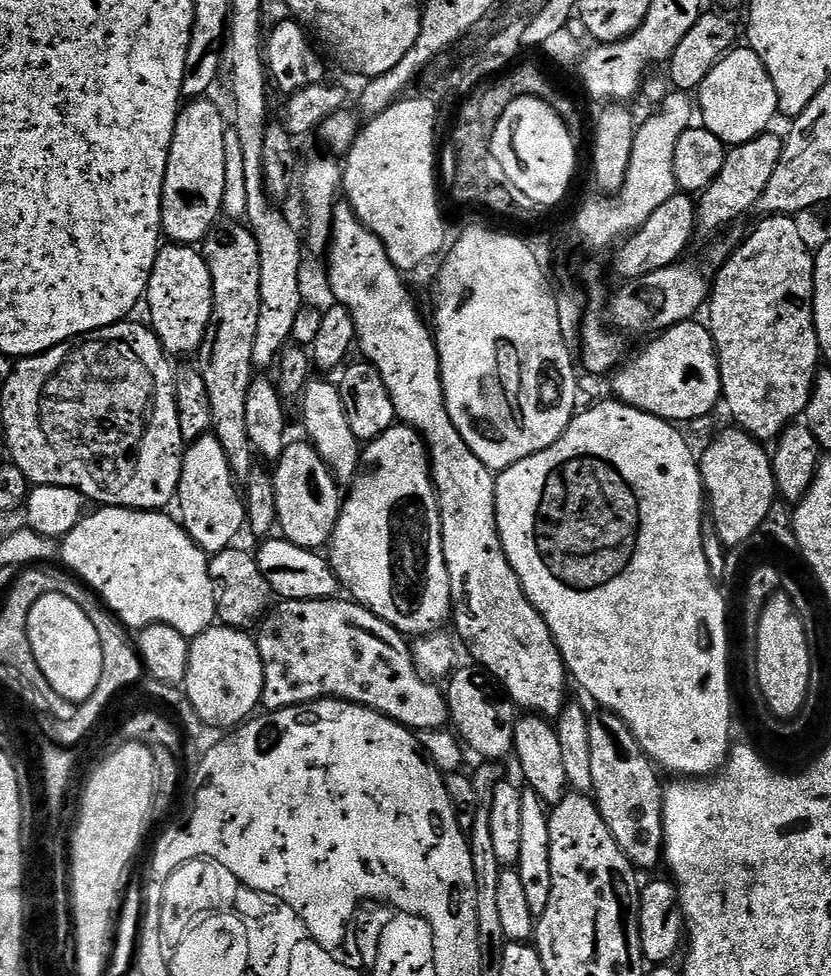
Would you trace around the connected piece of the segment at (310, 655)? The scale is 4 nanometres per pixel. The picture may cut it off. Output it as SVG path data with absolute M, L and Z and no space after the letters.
M351 598L280 600L263 617L259 630L260 636L255 637L255 642L264 667L260 703L267 711L277 712L315 700L334 699L361 704L413 730L443 729L449 723L448 697L439 683L429 680L416 667L412 644L404 633Z

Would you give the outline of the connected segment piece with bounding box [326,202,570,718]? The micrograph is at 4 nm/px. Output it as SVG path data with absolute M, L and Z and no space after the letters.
M347 202L337 203L334 209L332 239L326 259L328 284L336 295L335 303L350 310L354 318L356 344L359 351L360 348L364 351L363 359L376 367L378 374L382 374L382 382L386 382L386 390L390 390L390 398L394 402L397 421L419 432L428 446L432 483L436 485L436 497L440 500L442 550L452 587L452 607L457 632L455 635L462 644L464 639L469 654L477 660L473 661L497 685L500 683L508 691L507 699L513 705L521 704L529 713L545 718L558 717L569 699L567 696L570 673L564 667L564 659L548 623L528 600L518 574L506 558L496 521L496 476L491 468L476 457L474 450L466 446L462 434L458 434L458 426L454 426L446 410L436 338L433 329L424 325L424 320L416 309L416 300L404 281L407 280L405 273L394 266L384 243L356 217L356 211Z

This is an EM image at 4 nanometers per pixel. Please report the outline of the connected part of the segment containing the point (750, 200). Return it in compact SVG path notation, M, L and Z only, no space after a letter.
M767 135L757 136L751 144L733 147L724 157L722 170L714 178L714 182L704 189L698 200L697 229L703 232L716 232L727 226L731 220L747 214L751 208L759 205L764 184L770 182L774 162L780 158L780 148L768 144Z

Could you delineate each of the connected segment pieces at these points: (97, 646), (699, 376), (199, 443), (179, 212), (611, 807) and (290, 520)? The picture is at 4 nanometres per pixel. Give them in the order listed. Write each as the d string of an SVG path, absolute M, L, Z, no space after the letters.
M64 592L42 594L38 602L34 602L34 610L30 610L28 623L30 634L30 650L34 650L34 662L42 674L46 674L46 682L56 691L62 701L69 700L72 706L87 702L101 681L103 668L102 645L98 632L86 616L86 611Z
M695 319L687 320L684 324L676 324L672 328L659 333L636 357L629 359L611 377L611 395L622 404L629 404L651 416L660 416L669 422L680 420L700 420L708 416L722 400L720 391L720 360L716 356L716 344L712 341L712 334L703 323Z
M215 434L198 438L184 449L184 465L180 475L178 505L184 511L182 527L191 540L203 552L213 554L233 543L232 540L246 528L244 511L245 497L238 489L238 481L232 475L232 467L226 458L226 450L218 442Z
M192 98L181 107L180 117L176 119L170 142L166 178L162 186L160 226L163 235L169 241L196 246L207 238L213 228L217 227L222 216L226 190L226 134L228 131L230 131L229 121L228 124L224 121L219 106L212 101L212 98Z
M596 710L589 715L590 759L593 771L593 797L607 828L637 868L652 868L663 859L664 848L664 799L663 787L658 778L657 767L644 755L644 748L634 738L630 726L607 710Z
M310 442L289 443L274 464L274 490L278 494L278 528L283 539L303 548L320 550L332 538L342 511L341 485Z

